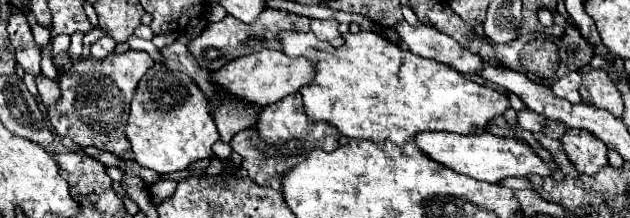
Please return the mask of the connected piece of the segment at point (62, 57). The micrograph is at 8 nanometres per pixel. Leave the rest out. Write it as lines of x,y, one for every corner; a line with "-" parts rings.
62,51
54,57
54,65
58,71
58,85
62,97
54,107
46,107
48,121
56,135
70,137
80,147
98,147
102,151
114,153
120,161
134,161
132,149
128,147
128,139
124,135
124,127
128,121
128,103
136,91
136,83
152,67
154,59
144,51
126,51
112,53
104,59
80,57
76,63
72,61
68,51

